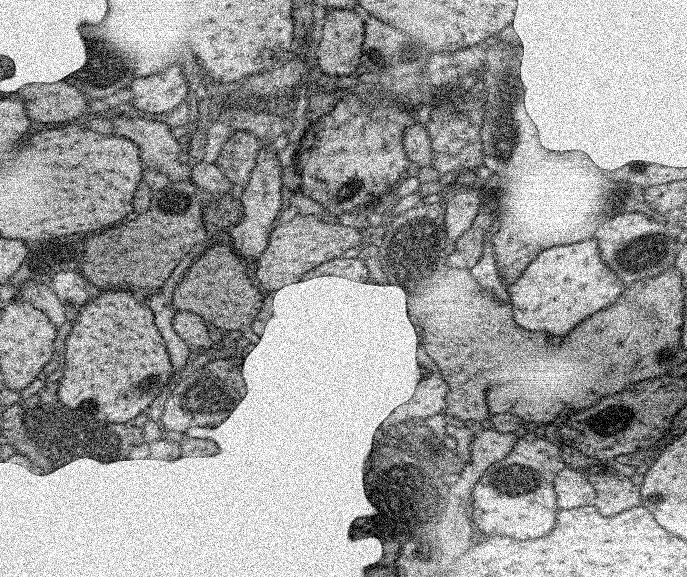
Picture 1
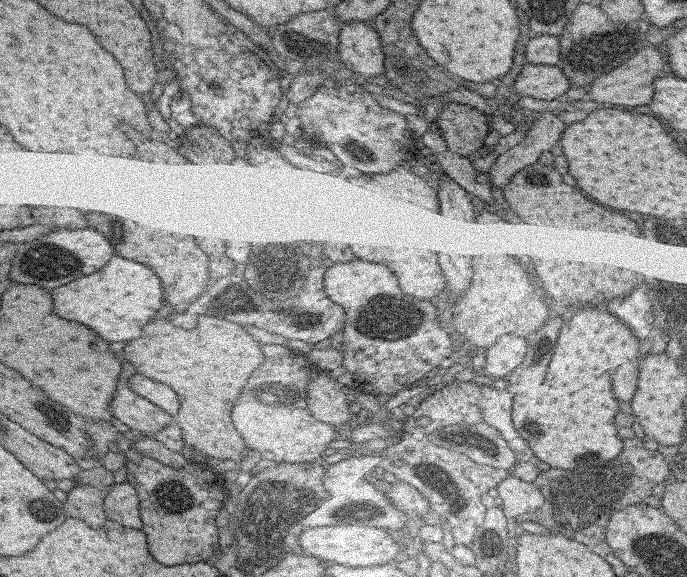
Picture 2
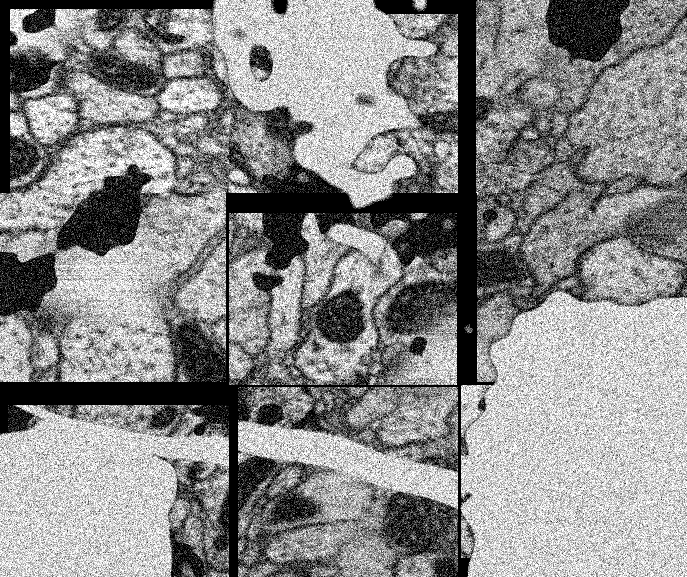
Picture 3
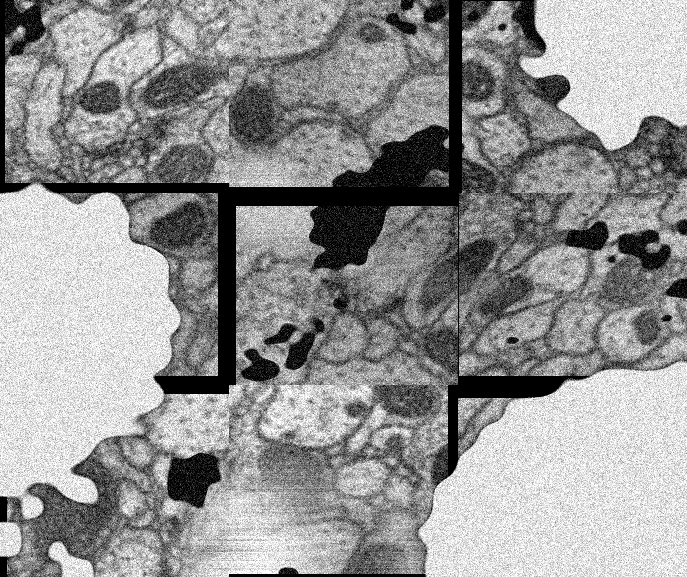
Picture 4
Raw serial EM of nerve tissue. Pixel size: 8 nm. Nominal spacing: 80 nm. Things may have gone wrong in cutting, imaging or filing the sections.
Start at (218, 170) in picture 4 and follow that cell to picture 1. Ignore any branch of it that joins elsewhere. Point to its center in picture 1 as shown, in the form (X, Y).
(471, 342)

